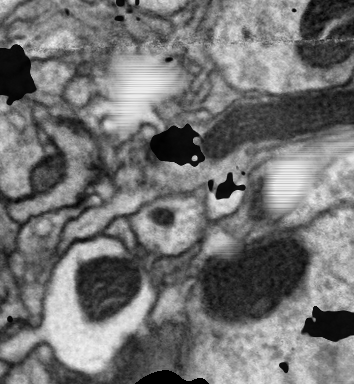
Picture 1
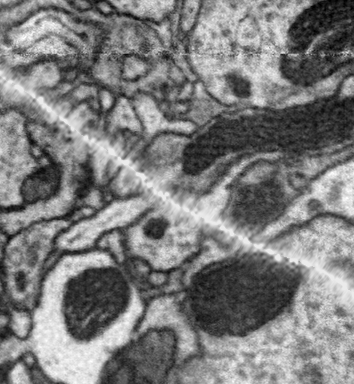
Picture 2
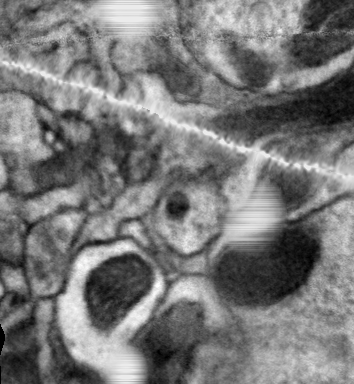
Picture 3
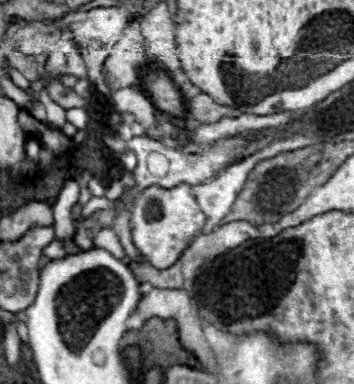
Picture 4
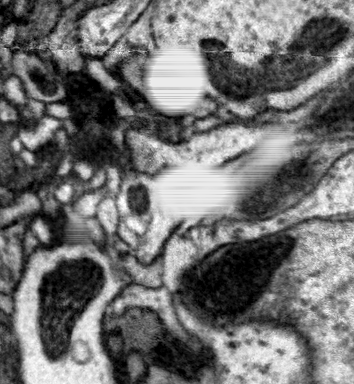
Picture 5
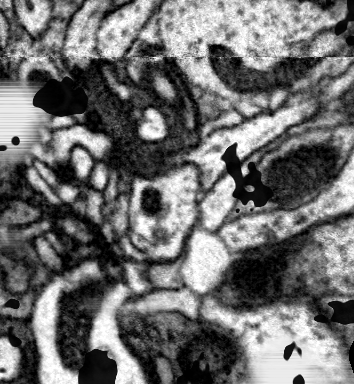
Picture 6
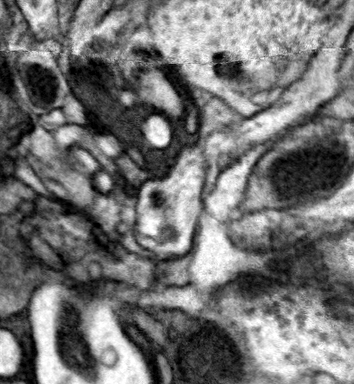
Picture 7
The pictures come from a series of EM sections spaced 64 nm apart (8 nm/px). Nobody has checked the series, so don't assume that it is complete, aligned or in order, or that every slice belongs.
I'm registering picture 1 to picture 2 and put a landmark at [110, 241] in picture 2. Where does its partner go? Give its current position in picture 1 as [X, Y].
[120, 227]

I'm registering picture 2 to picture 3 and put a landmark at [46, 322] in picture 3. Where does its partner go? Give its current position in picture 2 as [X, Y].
[21, 337]

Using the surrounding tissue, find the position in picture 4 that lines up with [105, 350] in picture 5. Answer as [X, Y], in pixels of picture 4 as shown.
[128, 356]

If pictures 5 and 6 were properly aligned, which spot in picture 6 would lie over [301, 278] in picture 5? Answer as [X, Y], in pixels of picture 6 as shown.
[323, 276]

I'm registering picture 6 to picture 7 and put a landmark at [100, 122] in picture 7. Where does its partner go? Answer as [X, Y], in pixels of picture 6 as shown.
[99, 117]

